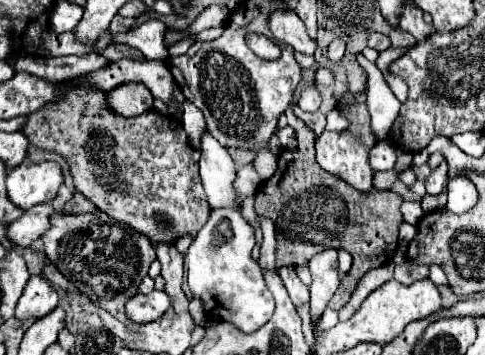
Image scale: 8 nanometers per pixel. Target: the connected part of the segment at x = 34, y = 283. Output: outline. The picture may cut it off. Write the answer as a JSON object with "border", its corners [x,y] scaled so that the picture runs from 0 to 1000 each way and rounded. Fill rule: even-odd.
{"border":[[[70,777],[58,789],[49,828],[41,834],[41,851],[33,862],[33,896],[82,896],[95,890],[103,873],[111,873],[120,856],[120,823],[107,811],[107,800],[91,777]]]}

